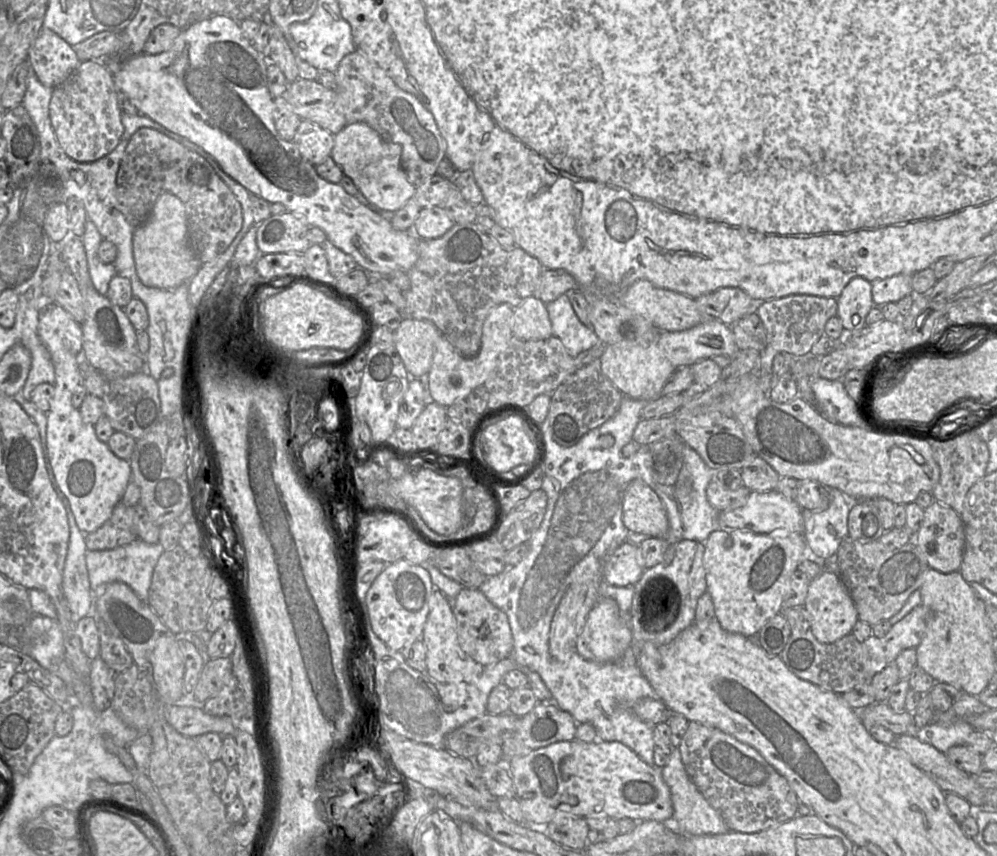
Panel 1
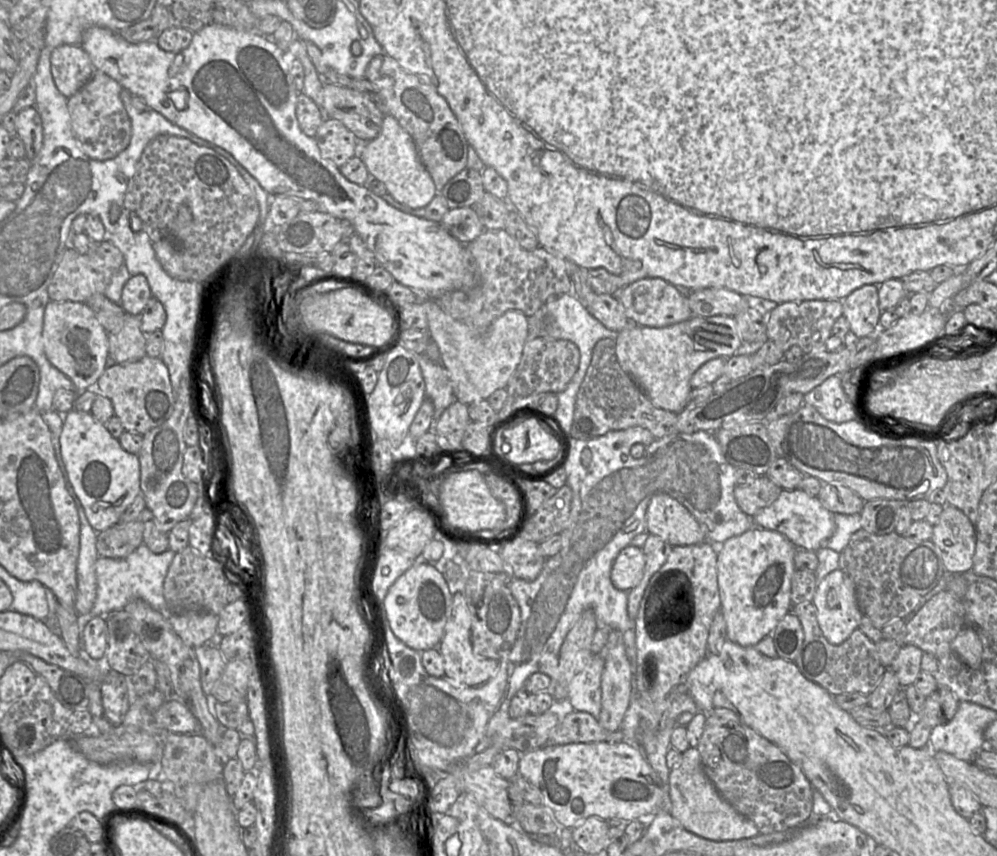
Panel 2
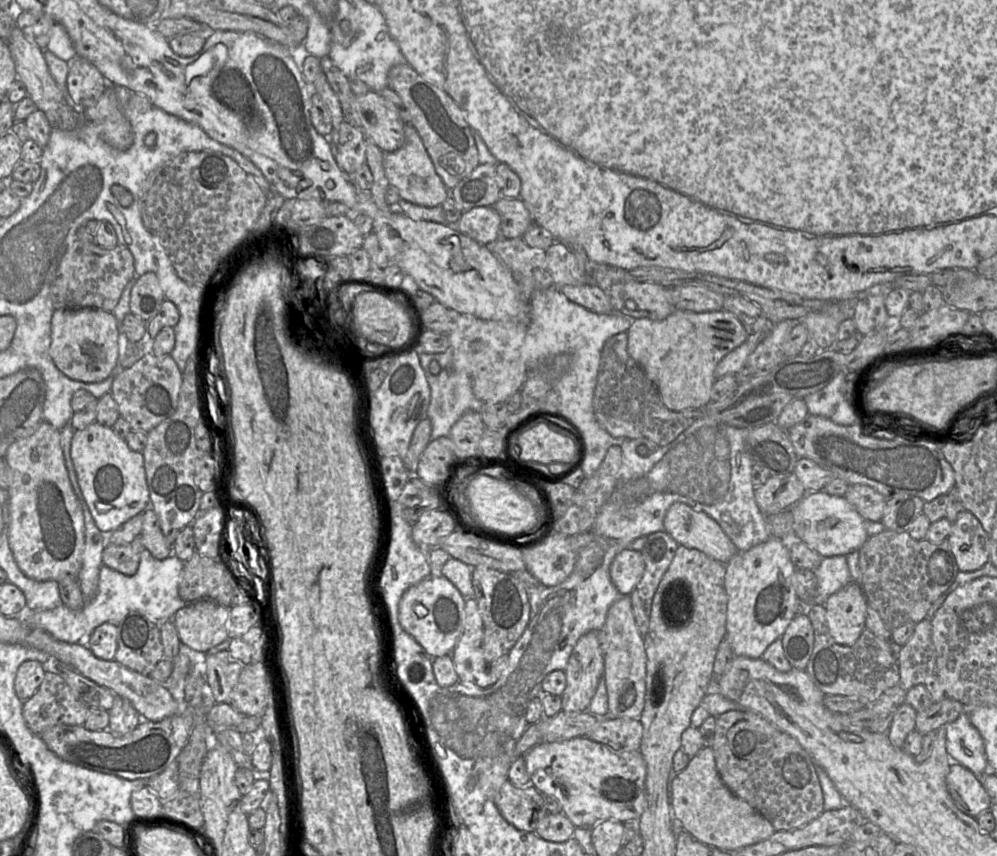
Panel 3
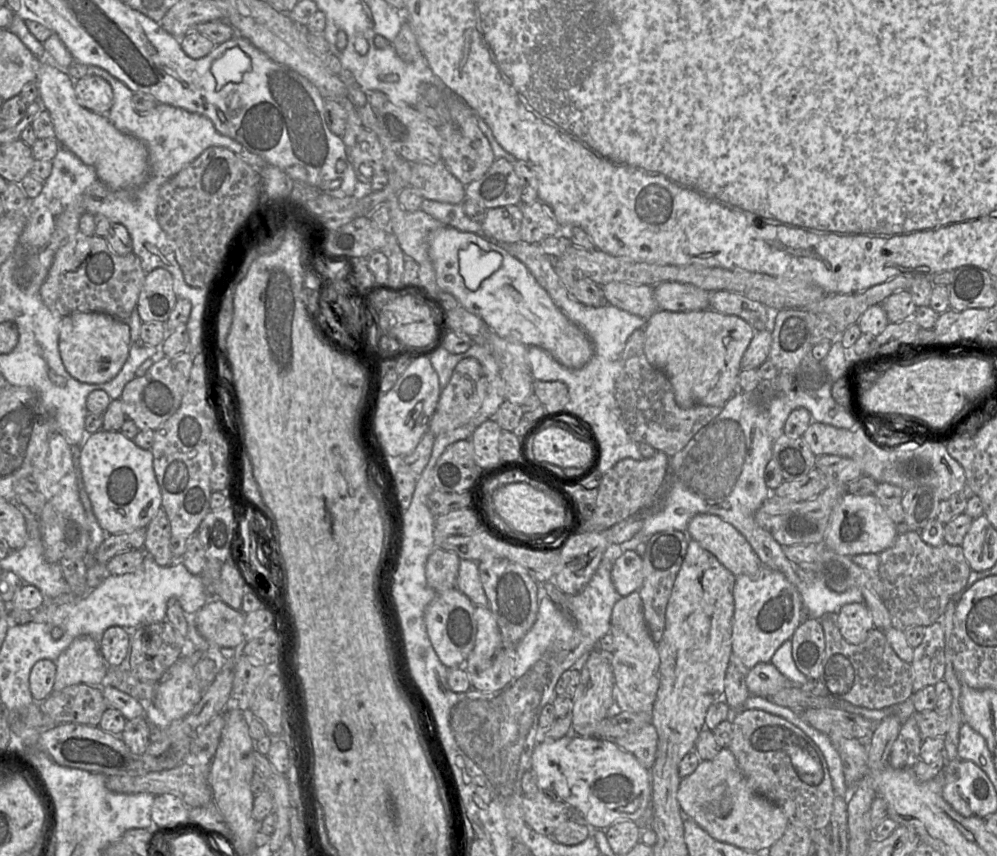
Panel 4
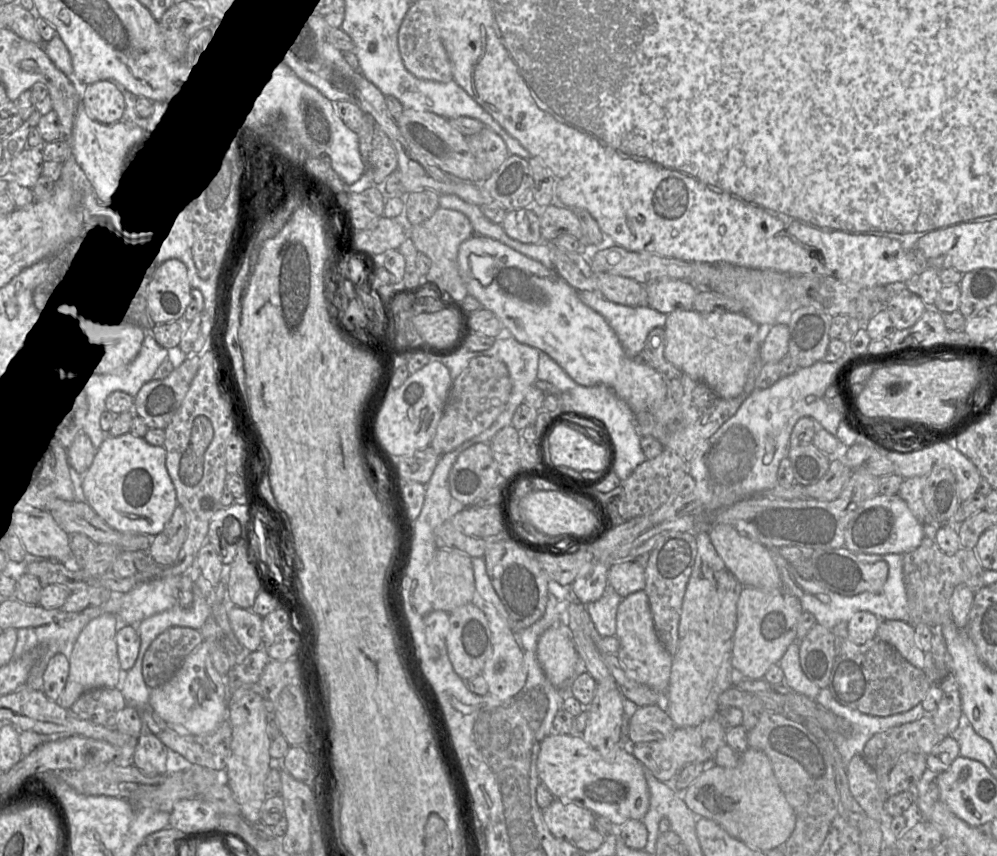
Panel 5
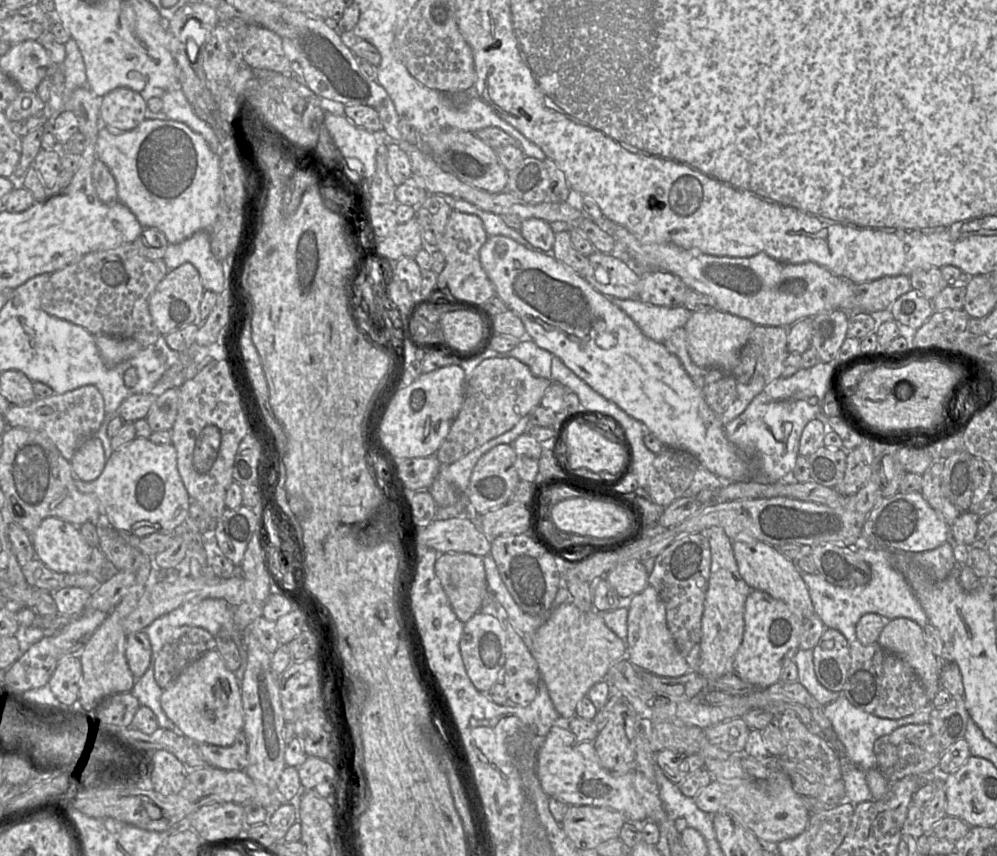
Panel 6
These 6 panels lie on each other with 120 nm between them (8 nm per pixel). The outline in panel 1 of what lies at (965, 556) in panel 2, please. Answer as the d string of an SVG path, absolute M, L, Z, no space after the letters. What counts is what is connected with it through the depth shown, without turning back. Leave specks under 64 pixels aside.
M933 503L924 509L921 527L914 533L910 543L914 543L927 565L941 573L957 572L960 569L965 546L964 525L960 515L952 508Z

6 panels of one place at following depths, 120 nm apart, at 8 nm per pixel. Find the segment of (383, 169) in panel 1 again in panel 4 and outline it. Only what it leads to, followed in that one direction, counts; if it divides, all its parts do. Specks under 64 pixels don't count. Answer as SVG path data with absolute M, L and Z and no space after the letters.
M414 163L409 186L416 189L426 200L450 204L462 204L465 199L465 185L444 165Z

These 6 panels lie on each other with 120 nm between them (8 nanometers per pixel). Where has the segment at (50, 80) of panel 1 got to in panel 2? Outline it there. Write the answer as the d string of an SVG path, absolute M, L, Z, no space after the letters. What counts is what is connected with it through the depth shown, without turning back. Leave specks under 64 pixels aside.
M61 45L51 51L51 73L57 89L66 98L78 92L93 76L89 56L78 45Z

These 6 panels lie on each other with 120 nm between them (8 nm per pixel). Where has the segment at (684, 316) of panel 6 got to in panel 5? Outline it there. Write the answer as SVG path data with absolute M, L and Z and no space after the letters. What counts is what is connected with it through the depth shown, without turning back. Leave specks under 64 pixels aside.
M578 291L578 296L585 305L604 317L631 358L637 358L642 351L650 331L664 328L666 324L667 314L649 305L620 305L607 300L598 291Z

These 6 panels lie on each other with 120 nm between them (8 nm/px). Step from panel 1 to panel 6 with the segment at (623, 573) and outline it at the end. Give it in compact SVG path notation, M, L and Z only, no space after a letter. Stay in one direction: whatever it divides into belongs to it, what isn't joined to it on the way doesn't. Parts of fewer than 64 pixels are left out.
M630 560L609 571L605 580L622 599L629 600L648 585L648 573L641 562Z

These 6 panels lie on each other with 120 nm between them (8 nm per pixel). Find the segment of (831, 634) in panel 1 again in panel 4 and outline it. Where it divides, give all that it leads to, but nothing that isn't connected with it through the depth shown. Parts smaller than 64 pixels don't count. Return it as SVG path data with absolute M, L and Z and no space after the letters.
M864 603L843 605L837 618L841 635L850 644L862 643L874 628L871 612Z

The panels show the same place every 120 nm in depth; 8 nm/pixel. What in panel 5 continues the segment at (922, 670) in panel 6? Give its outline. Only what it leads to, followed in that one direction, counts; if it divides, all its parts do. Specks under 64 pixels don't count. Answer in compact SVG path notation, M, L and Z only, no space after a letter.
M899 620L880 621L876 637L893 646L910 664L923 670L925 652L916 643L913 625Z

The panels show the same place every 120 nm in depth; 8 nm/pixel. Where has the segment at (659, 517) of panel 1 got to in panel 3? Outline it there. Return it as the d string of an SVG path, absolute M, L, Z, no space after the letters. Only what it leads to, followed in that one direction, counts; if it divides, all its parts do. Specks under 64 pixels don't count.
M675 502L669 507L663 526L679 545L697 549L723 564L738 552L714 519L684 503Z

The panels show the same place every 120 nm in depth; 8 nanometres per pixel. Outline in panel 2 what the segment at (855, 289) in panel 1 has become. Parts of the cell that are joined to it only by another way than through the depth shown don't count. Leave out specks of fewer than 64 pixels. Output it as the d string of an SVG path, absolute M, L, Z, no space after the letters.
M867 284L849 294L843 303L843 316L850 324L850 332L858 338L874 335L879 330L881 309L878 285Z

